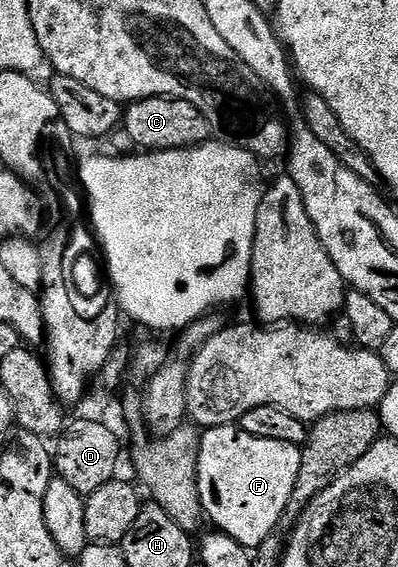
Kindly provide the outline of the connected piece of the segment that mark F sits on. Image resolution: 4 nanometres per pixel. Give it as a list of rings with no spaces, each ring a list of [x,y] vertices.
[[[241,425],[212,426],[203,429],[198,444],[198,491],[202,501],[202,513],[215,522],[223,534],[232,536],[241,546],[257,548],[279,529],[282,514],[286,511],[292,488],[296,488],[296,476],[300,476],[302,452],[299,447],[284,444],[280,440],[260,440],[260,436],[248,436]]]

